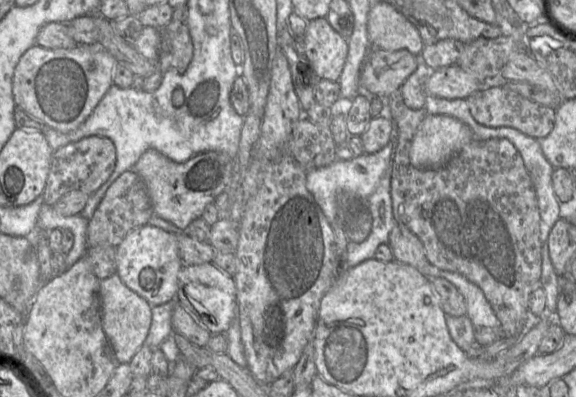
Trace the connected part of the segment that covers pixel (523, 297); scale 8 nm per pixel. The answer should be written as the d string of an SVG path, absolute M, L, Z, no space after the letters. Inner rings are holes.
M401 91L392 93L388 99L392 121L397 128L391 176L394 218L420 239L430 264L459 273L481 288L500 321L505 337L522 336L532 320L529 311L531 294L540 285L542 243L536 192L521 154L505 138L474 138L441 167L414 167L409 152L415 132L427 112L424 108L414 110L407 107Z

